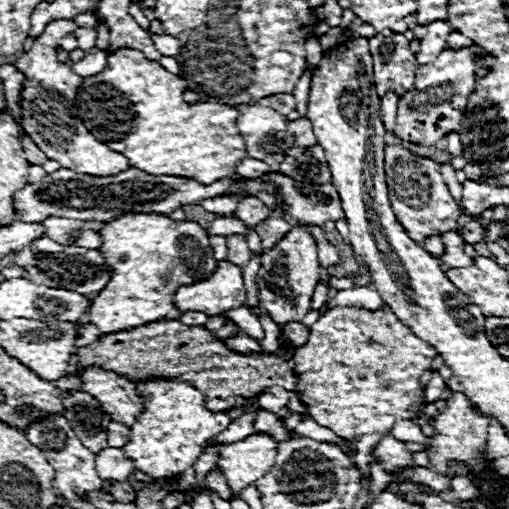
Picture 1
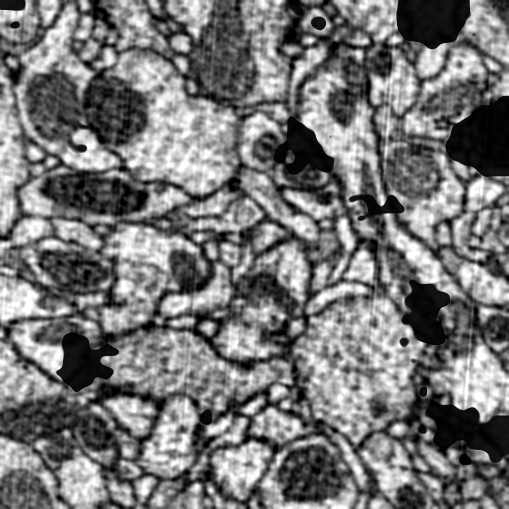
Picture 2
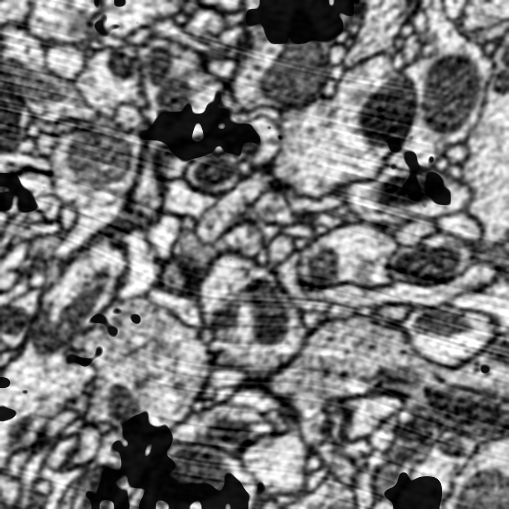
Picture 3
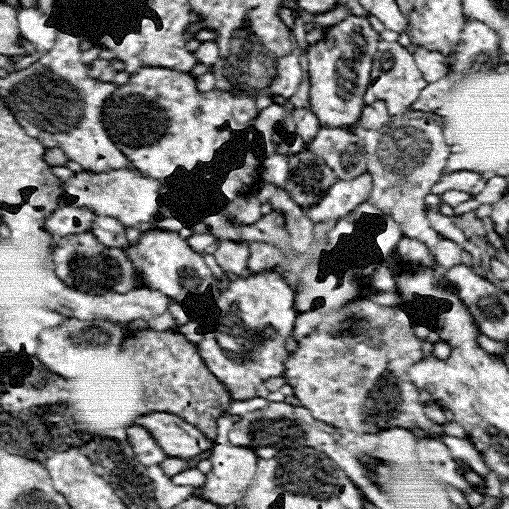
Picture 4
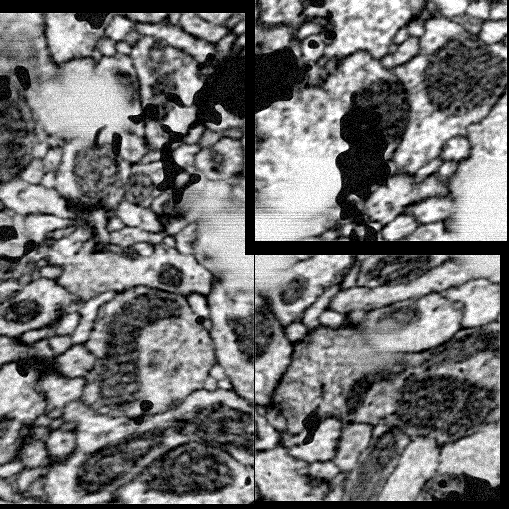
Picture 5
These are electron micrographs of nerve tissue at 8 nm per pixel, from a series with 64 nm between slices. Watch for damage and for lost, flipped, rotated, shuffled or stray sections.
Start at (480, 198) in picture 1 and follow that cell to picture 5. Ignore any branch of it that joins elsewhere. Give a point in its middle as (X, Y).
(39, 224)

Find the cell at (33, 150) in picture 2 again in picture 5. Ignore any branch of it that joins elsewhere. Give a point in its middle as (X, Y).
(455, 149)

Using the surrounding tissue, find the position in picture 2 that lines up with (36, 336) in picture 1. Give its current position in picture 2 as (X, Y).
(43, 337)

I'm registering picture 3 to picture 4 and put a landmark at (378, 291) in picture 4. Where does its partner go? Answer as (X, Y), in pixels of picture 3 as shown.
(124, 288)

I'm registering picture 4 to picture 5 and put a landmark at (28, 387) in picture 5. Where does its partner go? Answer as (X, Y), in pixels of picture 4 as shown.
(475, 397)

